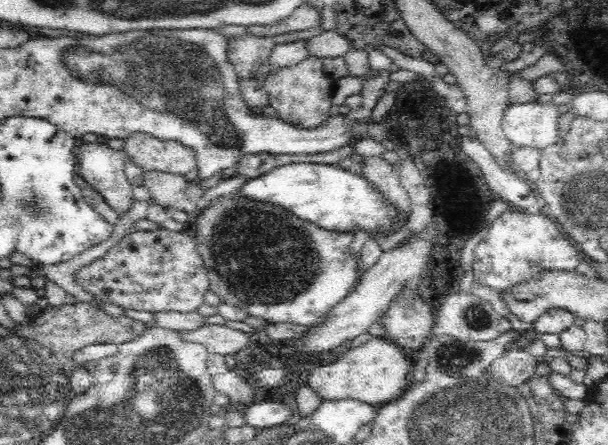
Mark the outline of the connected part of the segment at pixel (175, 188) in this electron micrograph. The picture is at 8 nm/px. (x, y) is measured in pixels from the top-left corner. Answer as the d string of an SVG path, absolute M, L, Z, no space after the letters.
M152 169L143 171L143 183L153 199L171 210L197 210L204 193L204 189L196 186L196 181L191 178Z

